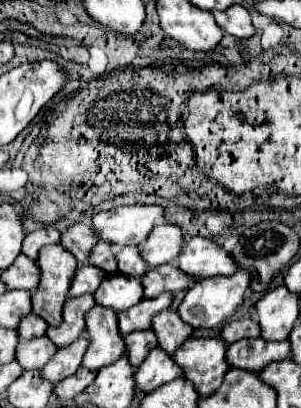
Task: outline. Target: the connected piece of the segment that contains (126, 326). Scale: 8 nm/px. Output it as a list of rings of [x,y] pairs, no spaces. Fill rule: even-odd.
[[[164,293],[160,297],[154,299],[142,299],[140,303],[136,303],[134,307],[120,311],[118,313],[118,327],[120,327],[120,335],[128,335],[132,331],[142,331],[142,329],[150,329],[150,319],[152,315],[168,309],[172,303],[172,295]]]

